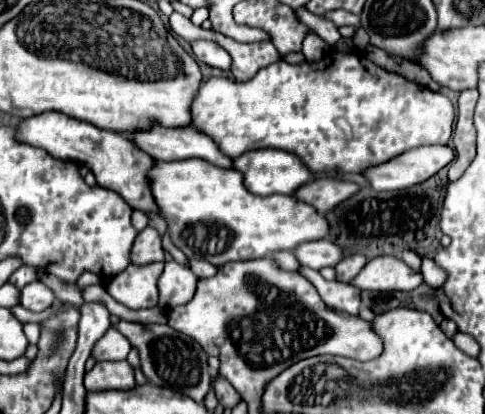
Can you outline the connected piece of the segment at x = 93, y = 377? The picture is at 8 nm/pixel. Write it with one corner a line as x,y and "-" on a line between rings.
103,361
85,373
85,389
91,393
105,389
127,391
133,387
135,387
133,367
127,361
117,361
117,363

